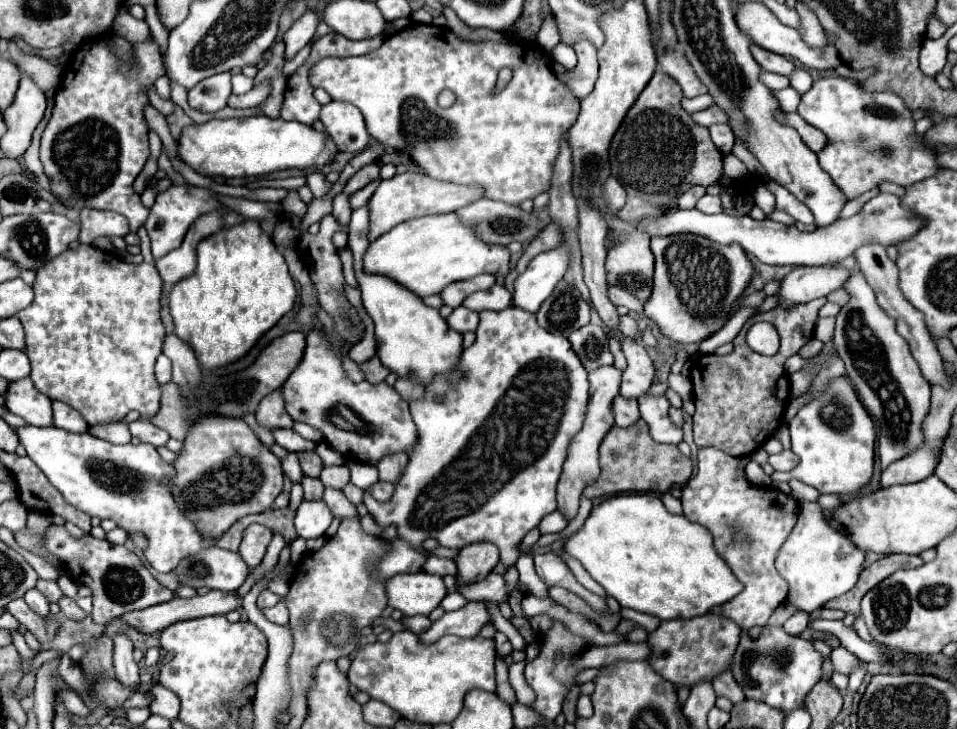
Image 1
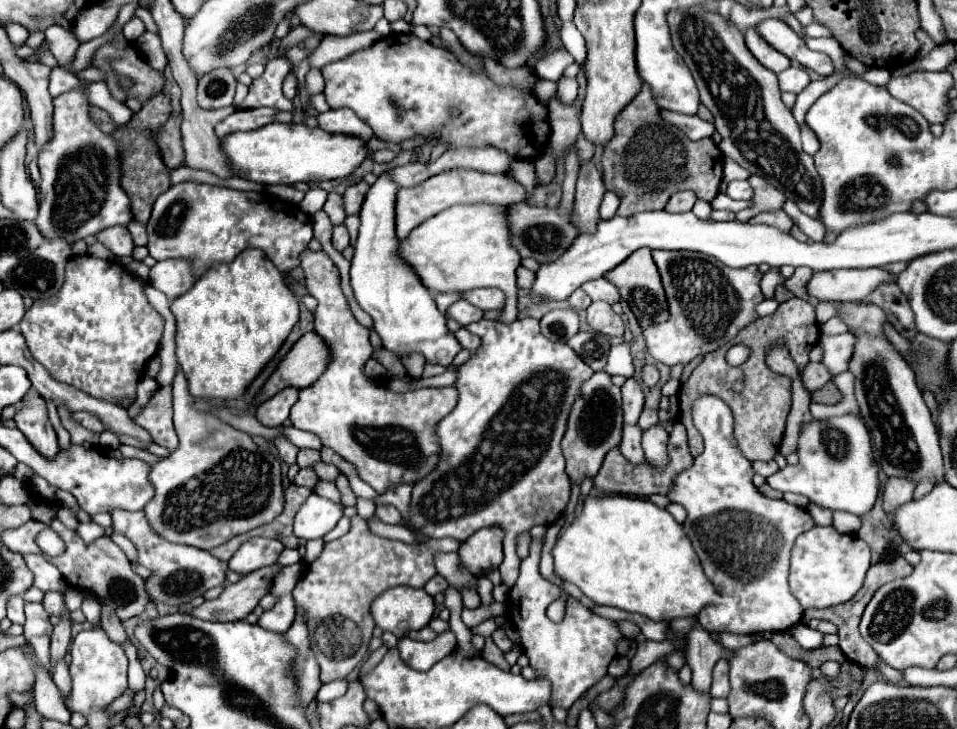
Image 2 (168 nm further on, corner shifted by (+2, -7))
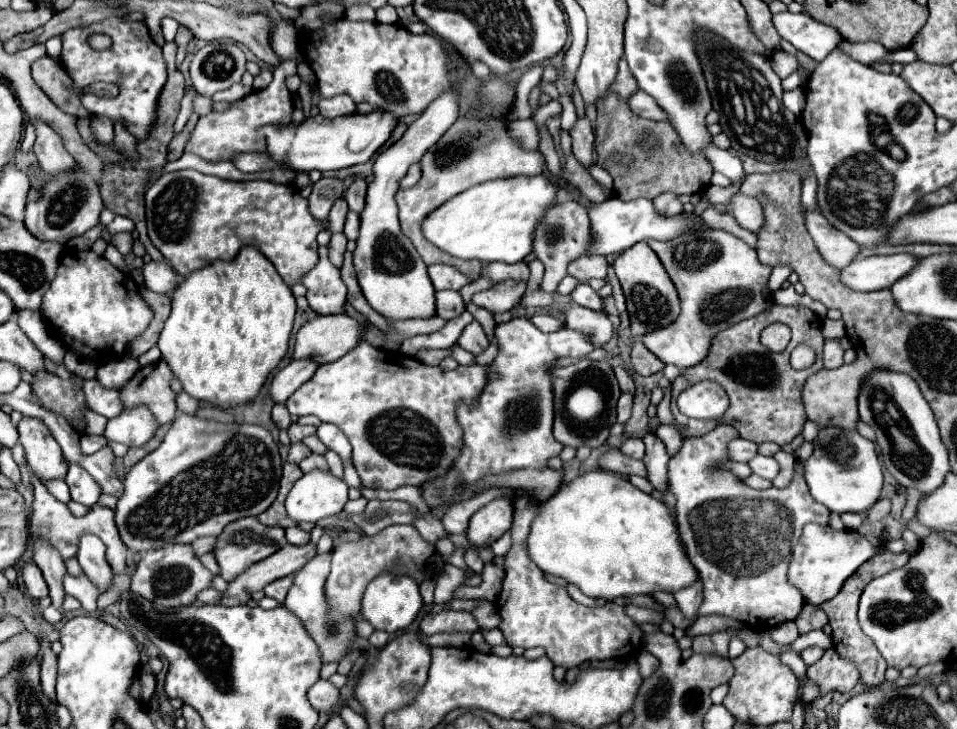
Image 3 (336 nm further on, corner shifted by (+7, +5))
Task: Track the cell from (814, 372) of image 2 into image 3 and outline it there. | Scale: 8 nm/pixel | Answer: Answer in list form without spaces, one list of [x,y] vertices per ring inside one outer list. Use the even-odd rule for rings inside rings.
[[[827,340],[825,342],[825,352],[823,352],[825,368],[839,368],[839,366],[843,366],[843,354],[845,354],[845,350],[841,348],[841,344],[837,340]]]

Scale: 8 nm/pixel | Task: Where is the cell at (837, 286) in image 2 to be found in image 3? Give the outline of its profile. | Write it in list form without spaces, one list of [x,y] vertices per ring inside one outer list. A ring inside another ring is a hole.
[[[893,254],[893,256],[869,256],[857,258],[849,268],[841,270],[841,280],[853,290],[873,292],[891,288],[901,276],[917,266],[919,258],[913,254]]]

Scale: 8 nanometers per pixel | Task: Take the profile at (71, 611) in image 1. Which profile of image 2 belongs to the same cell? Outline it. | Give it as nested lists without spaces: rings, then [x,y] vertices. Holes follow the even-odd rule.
[[[46,592],[44,600],[42,600],[42,606],[44,606],[44,610],[50,616],[62,616],[62,612],[64,612],[64,598],[62,598],[60,592]]]

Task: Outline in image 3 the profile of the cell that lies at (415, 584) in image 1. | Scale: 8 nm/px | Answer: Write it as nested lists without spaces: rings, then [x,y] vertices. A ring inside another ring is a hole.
[[[379,574],[373,582],[369,582],[361,600],[361,616],[375,630],[383,630],[387,634],[405,630],[417,618],[421,608],[423,608],[423,600],[419,594],[419,584],[405,574]]]

